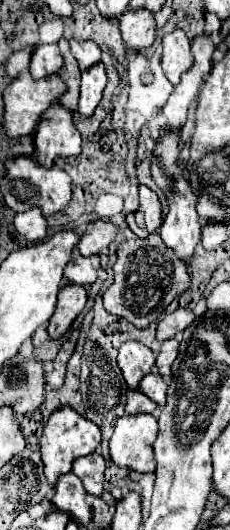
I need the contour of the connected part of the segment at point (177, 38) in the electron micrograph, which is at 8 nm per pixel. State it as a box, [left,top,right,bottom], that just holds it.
[163,30,193,84]

